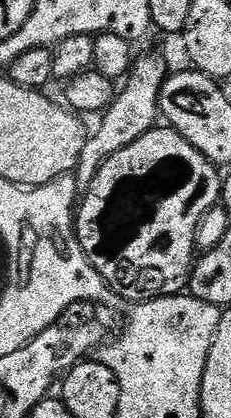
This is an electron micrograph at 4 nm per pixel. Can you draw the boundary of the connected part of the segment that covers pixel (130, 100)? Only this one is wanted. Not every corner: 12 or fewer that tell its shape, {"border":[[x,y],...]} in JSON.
{"border":[[138,55],[75,169],[91,186],[107,158],[158,127],[163,57]]}

